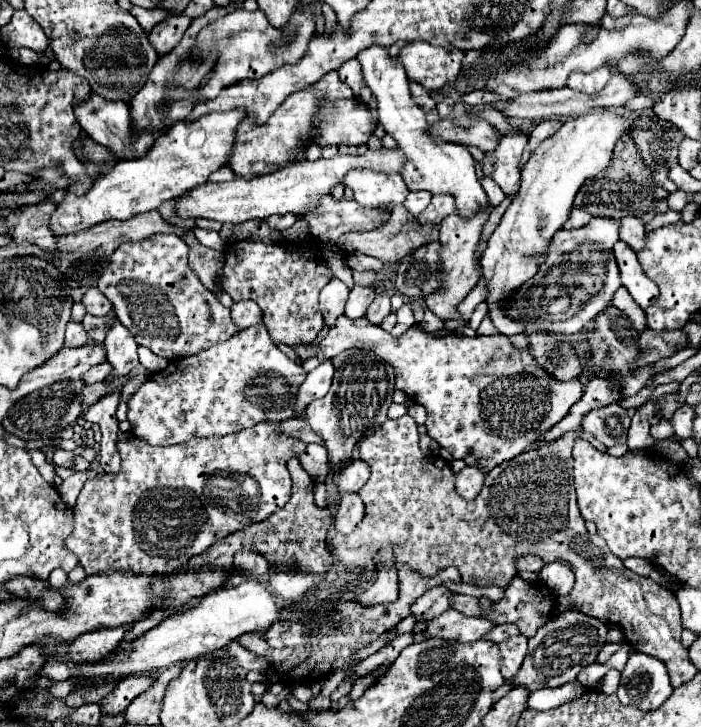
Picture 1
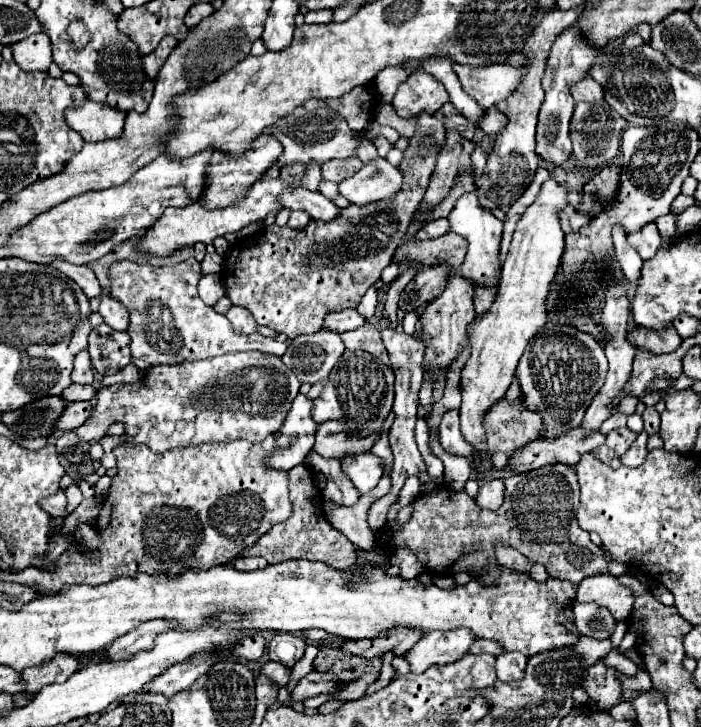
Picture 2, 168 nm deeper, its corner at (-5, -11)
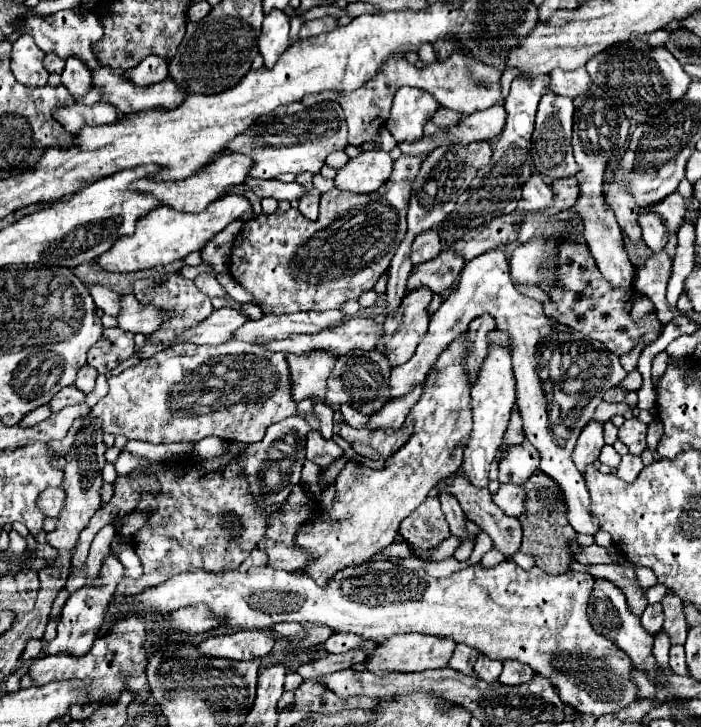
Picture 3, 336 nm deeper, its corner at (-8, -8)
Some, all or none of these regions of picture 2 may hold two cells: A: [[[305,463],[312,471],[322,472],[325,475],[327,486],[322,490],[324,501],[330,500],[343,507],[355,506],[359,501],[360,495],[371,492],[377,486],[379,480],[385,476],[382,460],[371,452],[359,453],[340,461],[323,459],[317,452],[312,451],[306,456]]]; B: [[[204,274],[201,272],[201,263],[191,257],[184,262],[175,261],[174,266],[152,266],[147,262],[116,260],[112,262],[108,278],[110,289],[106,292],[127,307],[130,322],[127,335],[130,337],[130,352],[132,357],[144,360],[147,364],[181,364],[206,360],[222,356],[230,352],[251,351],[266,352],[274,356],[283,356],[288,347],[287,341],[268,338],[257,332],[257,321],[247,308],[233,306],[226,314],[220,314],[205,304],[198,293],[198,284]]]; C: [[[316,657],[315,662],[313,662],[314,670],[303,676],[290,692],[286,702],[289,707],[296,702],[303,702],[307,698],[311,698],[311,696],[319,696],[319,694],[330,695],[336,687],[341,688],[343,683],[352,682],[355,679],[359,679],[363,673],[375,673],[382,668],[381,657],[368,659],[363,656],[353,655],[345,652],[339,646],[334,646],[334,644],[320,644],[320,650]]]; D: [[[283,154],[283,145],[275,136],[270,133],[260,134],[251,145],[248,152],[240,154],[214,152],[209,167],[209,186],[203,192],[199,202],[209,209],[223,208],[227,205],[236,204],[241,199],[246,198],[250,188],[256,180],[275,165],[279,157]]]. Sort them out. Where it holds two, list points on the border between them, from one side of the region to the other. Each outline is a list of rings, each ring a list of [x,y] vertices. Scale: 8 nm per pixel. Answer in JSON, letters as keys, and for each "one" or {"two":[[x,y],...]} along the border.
{"A":{"two":[[341,461],[340,468],[343,474],[352,483],[359,495]]},"B":{"two":[[224,314],[236,332],[245,334],[256,332]]},"C":{"two":[[314,670],[333,674],[342,683]]},"D":"one"}

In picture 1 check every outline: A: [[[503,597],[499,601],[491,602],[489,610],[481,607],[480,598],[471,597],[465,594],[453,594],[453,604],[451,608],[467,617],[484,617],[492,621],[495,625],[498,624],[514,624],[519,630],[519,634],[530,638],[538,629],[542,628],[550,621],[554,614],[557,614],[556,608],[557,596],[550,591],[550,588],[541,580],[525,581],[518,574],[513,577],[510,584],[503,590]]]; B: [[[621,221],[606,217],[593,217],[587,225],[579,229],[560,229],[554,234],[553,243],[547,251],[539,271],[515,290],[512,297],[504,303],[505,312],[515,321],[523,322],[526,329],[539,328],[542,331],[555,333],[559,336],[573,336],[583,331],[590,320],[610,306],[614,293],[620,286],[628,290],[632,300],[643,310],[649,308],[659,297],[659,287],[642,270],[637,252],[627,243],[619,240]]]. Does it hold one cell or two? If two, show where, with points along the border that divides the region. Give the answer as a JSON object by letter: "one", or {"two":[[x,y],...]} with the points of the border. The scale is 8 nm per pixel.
{"A":"one","B":{"two":[[619,240],[612,247],[612,251],[618,267],[621,285]]}}

